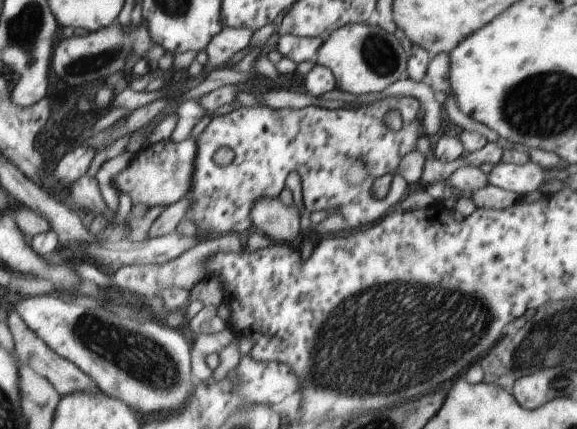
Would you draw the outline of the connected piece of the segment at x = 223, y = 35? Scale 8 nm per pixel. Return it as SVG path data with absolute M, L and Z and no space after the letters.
M227 27L219 34L215 34L205 48L207 65L197 77L206 77L211 71L215 71L217 66L228 62L233 54L247 48L253 33L253 30L247 30L247 28Z

